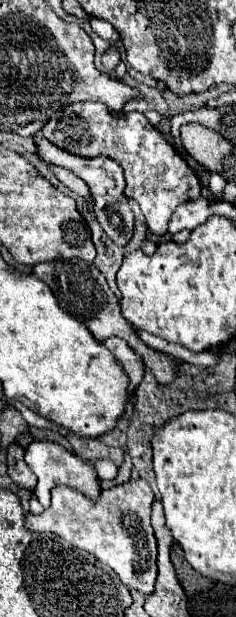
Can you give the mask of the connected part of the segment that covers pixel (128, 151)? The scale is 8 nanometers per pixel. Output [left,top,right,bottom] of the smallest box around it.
[42,104,202,236]

